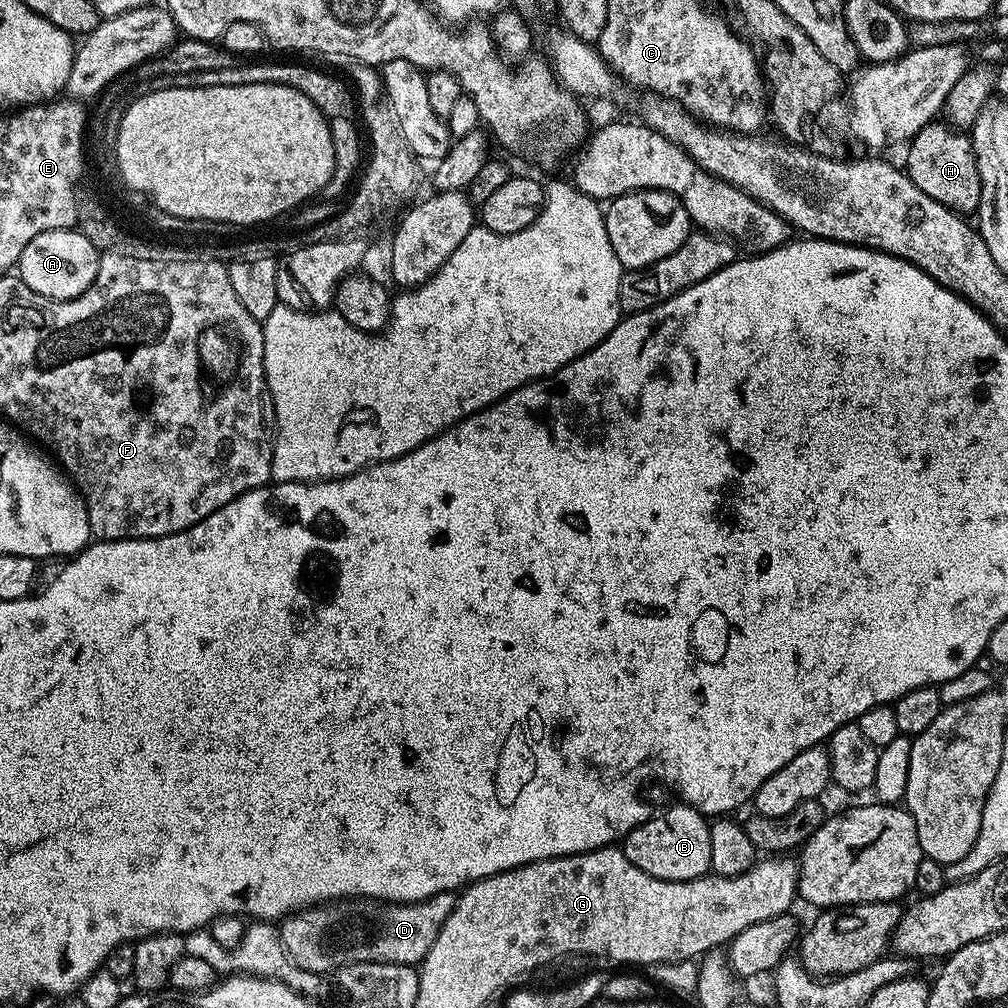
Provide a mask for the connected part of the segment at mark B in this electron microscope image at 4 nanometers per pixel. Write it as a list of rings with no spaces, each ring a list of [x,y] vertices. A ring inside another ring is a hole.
[[[676,802],[673,808],[665,812],[649,815],[645,824],[640,824],[630,835],[622,841],[622,851],[638,870],[650,874],[654,878],[663,880],[697,880],[699,876],[709,875],[712,863],[710,862],[710,834],[712,829],[703,812],[683,802]]]

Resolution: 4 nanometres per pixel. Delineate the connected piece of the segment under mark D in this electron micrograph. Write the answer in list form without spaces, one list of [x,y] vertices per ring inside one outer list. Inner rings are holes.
[[[456,892],[434,894],[415,904],[393,904],[378,900],[349,898],[301,908],[279,921],[280,938],[293,964],[321,974],[362,962],[419,965],[426,958],[438,930],[456,908]]]

